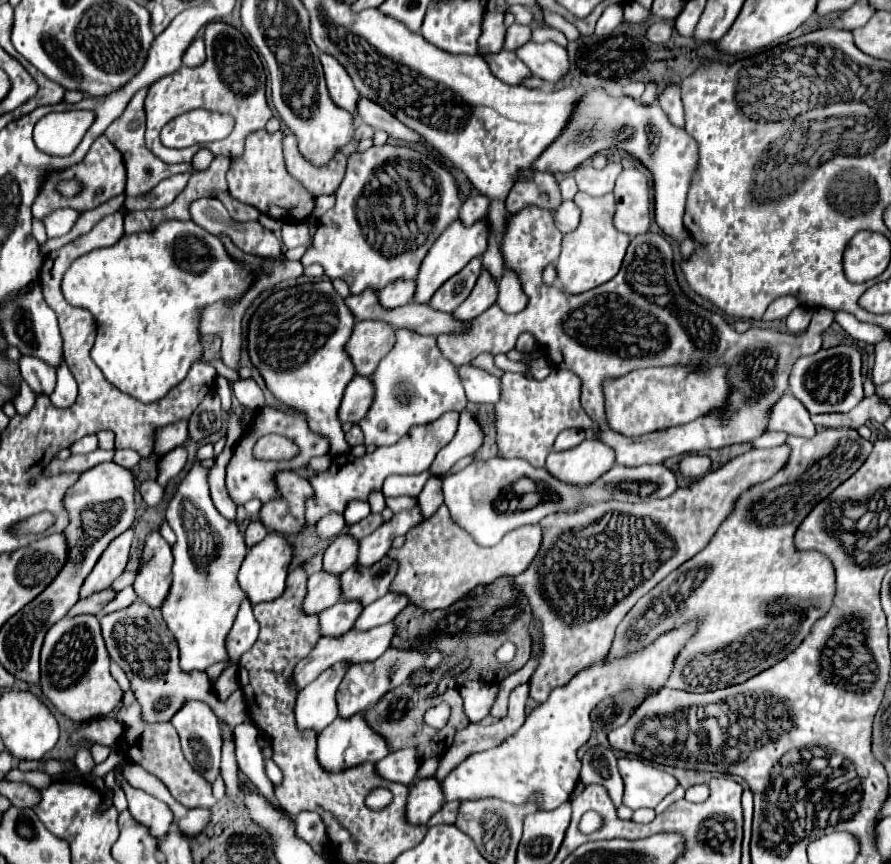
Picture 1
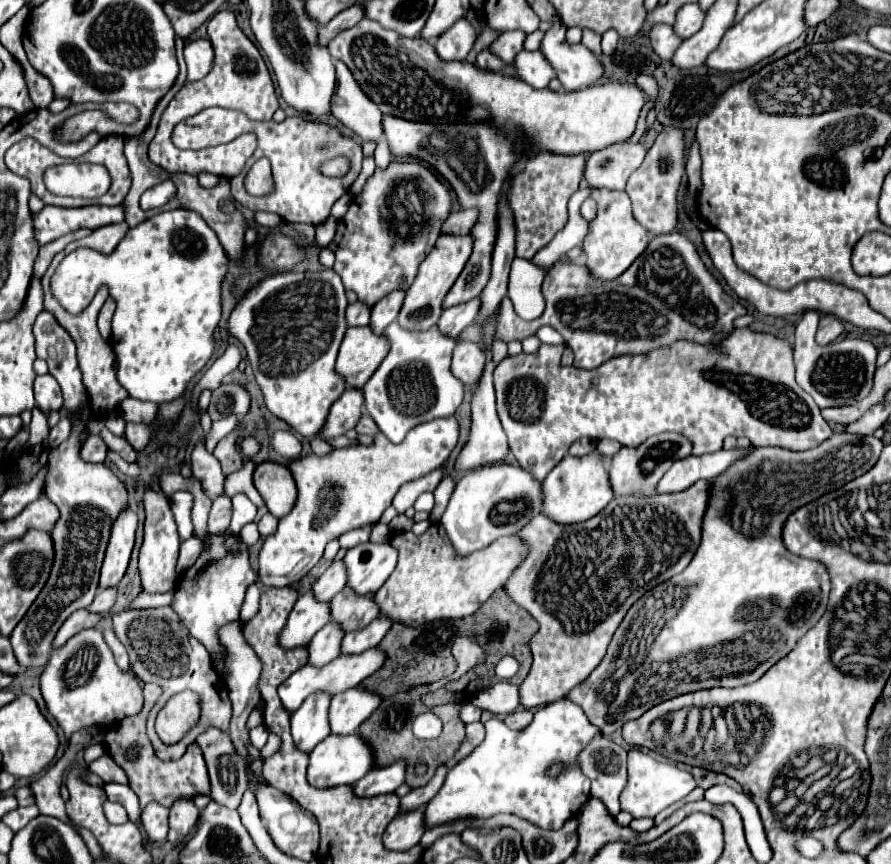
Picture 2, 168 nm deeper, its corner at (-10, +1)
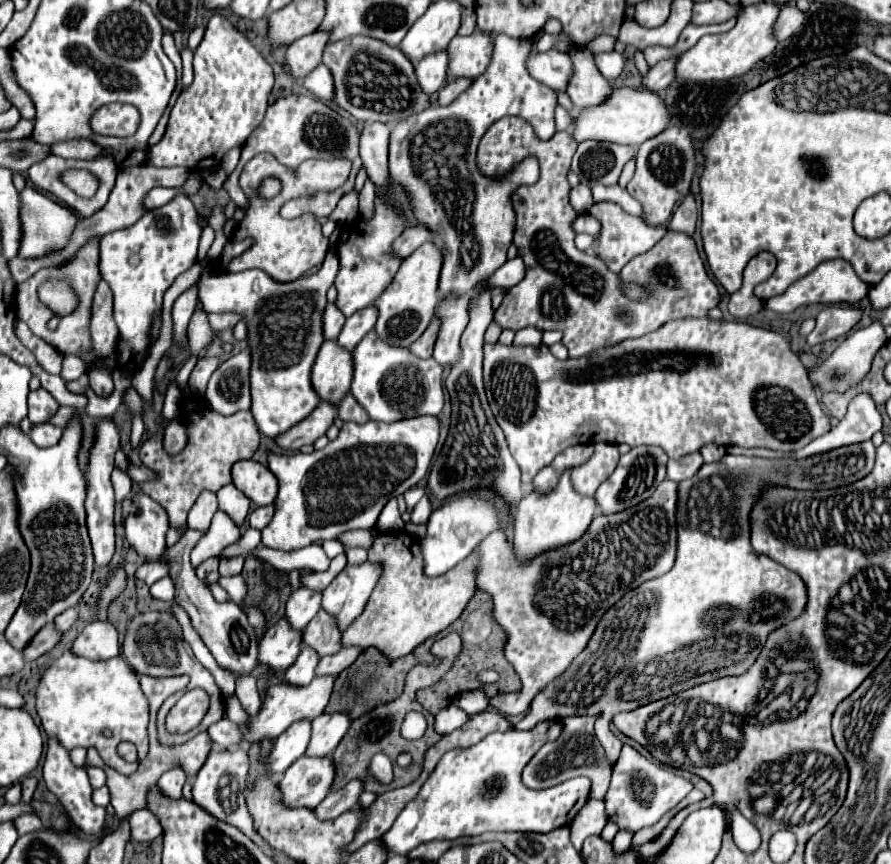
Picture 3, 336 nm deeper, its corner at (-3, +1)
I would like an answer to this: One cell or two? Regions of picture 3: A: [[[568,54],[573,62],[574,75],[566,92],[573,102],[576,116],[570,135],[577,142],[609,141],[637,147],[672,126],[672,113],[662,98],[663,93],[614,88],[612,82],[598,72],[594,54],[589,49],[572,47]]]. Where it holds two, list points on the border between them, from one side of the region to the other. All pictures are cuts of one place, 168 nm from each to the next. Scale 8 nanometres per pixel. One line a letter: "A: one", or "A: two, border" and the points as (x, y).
A: two, border (614, 88), (603, 103), (575, 113)

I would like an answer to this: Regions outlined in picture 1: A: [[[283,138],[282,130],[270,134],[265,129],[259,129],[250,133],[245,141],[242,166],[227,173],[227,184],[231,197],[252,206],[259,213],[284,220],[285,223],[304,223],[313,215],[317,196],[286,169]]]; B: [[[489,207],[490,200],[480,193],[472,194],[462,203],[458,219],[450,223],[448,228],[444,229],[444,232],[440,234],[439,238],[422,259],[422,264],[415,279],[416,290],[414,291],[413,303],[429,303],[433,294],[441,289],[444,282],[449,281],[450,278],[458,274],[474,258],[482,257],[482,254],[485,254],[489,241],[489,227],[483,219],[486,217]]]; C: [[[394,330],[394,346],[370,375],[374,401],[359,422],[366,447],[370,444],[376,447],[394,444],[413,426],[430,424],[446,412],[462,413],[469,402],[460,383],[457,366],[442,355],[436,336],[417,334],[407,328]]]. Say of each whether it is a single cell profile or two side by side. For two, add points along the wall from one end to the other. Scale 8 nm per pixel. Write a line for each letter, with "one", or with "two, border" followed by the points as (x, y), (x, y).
A: one
B: two, border (458, 218), (464, 226), (469, 226), (479, 219), (482, 220)
C: one

